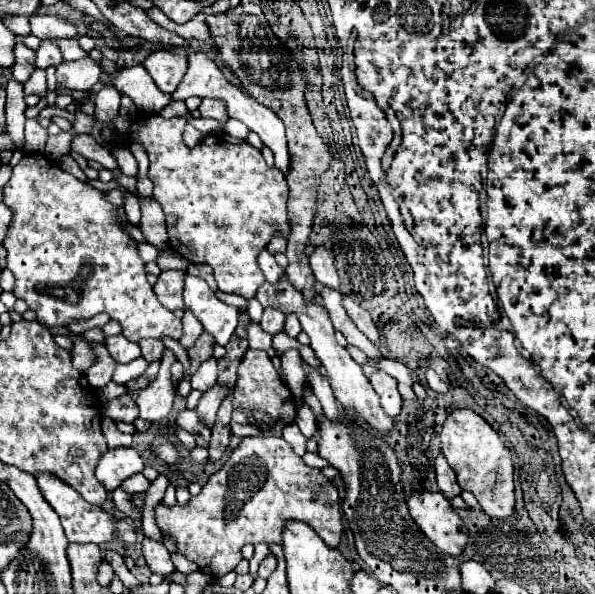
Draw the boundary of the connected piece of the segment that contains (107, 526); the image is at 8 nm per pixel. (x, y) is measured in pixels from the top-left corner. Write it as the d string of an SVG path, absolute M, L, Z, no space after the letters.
M48 471L38 473L36 483L38 483L38 489L44 495L44 499L58 513L70 543L96 543L96 545L100 545L100 543L106 543L106 541L120 541L128 549L134 547L136 531L132 529L132 525L128 521L118 521L110 513L106 513L104 509L100 509L96 505L90 505L88 501L84 501L78 495L78 491L74 491L70 485L66 485L66 481L56 477L54 473L48 473Z

